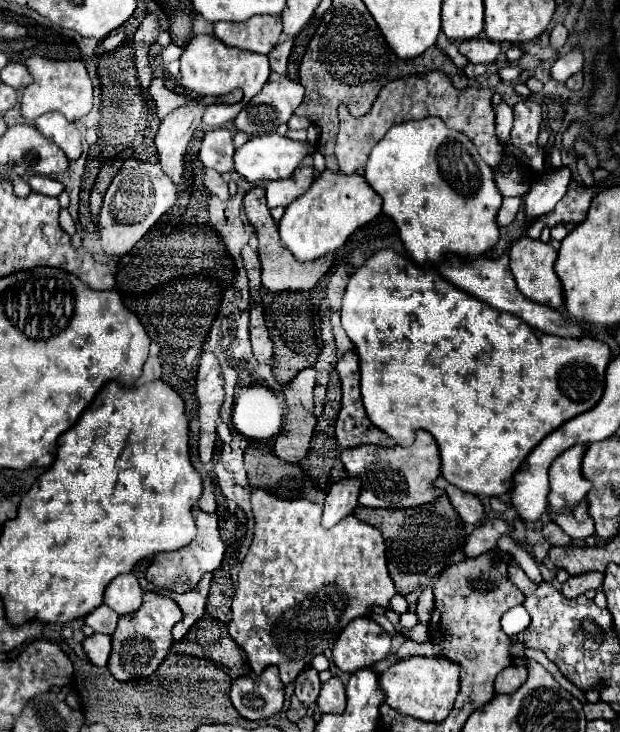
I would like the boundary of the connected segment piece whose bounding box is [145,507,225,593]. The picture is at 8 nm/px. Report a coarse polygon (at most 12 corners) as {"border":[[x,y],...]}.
{"border":[[193,507],[197,537],[157,553],[145,577],[155,587],[189,591],[221,565],[217,515]]}

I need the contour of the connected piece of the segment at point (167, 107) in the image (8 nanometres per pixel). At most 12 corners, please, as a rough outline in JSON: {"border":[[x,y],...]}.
{"border":[[153,79],[149,93],[153,95],[157,117],[181,107],[189,99],[169,91],[163,79]]}

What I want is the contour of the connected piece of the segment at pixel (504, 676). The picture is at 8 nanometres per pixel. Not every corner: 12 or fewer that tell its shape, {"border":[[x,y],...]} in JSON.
{"border":[[509,665],[495,679],[497,693],[513,693],[527,681],[525,665]]}

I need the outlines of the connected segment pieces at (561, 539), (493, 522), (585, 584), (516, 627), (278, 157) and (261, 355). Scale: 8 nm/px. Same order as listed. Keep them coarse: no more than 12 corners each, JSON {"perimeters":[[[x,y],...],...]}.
{"perimeters":[[[553,521],[541,533],[553,545],[571,545],[571,537]],[[487,519],[465,541],[465,555],[479,557],[497,547],[511,527]],[[603,573],[573,575],[561,593],[573,599],[587,589],[599,589]],[[513,607],[503,615],[509,637],[529,627],[525,607]],[[277,133],[235,151],[249,183],[287,179],[311,153],[309,143]],[[251,315],[249,333],[257,363],[271,365],[273,343],[263,315]]]}

